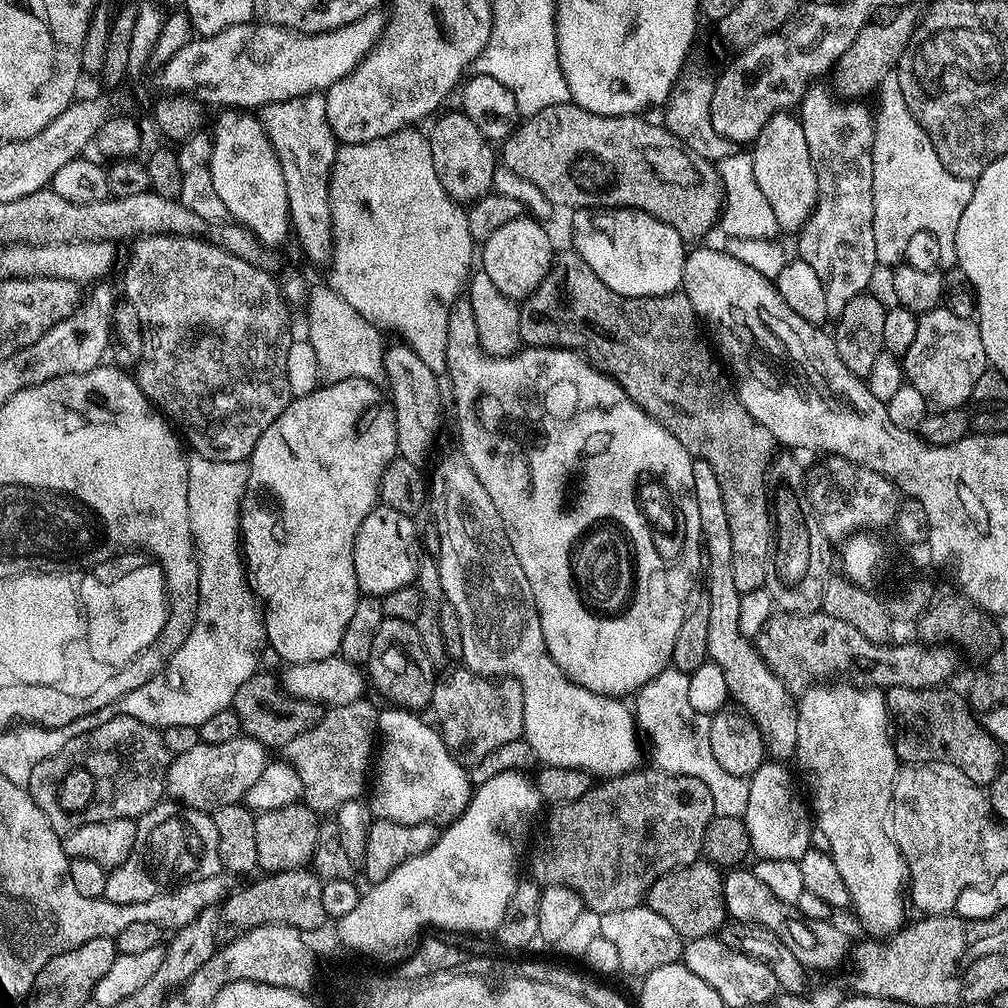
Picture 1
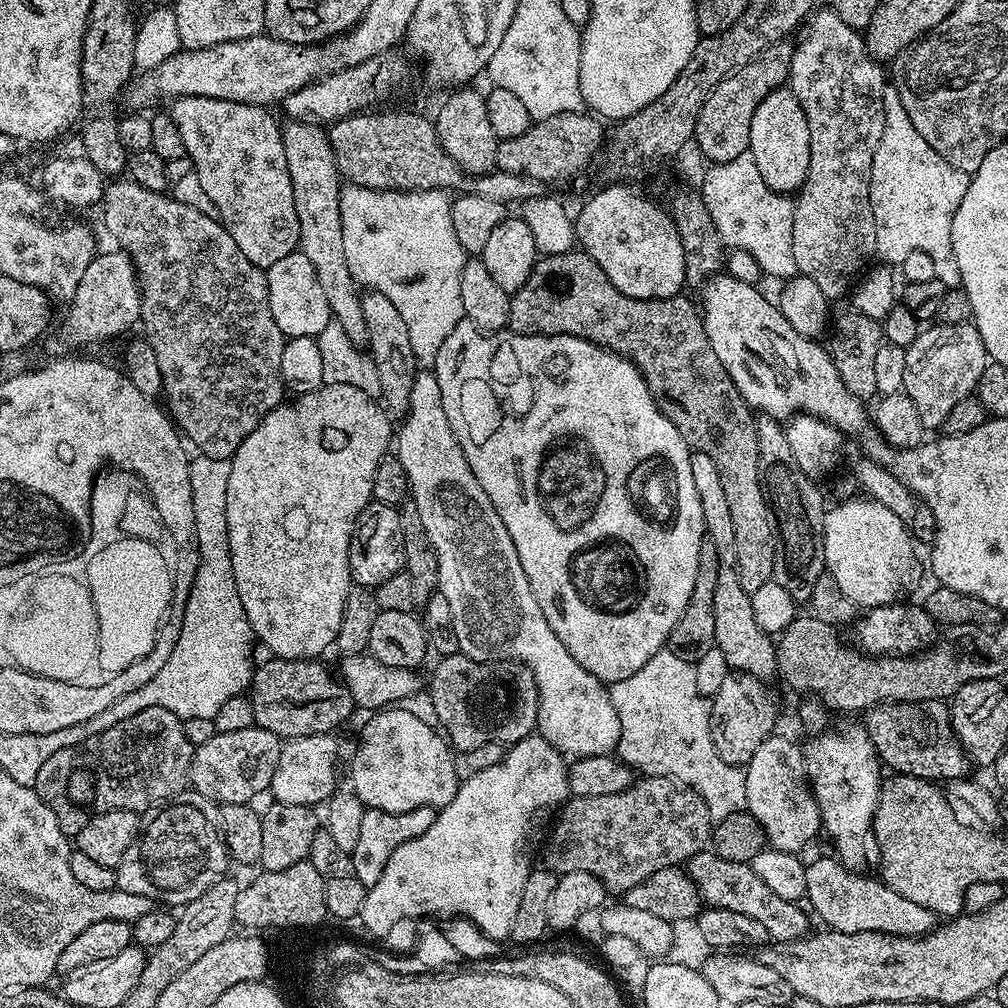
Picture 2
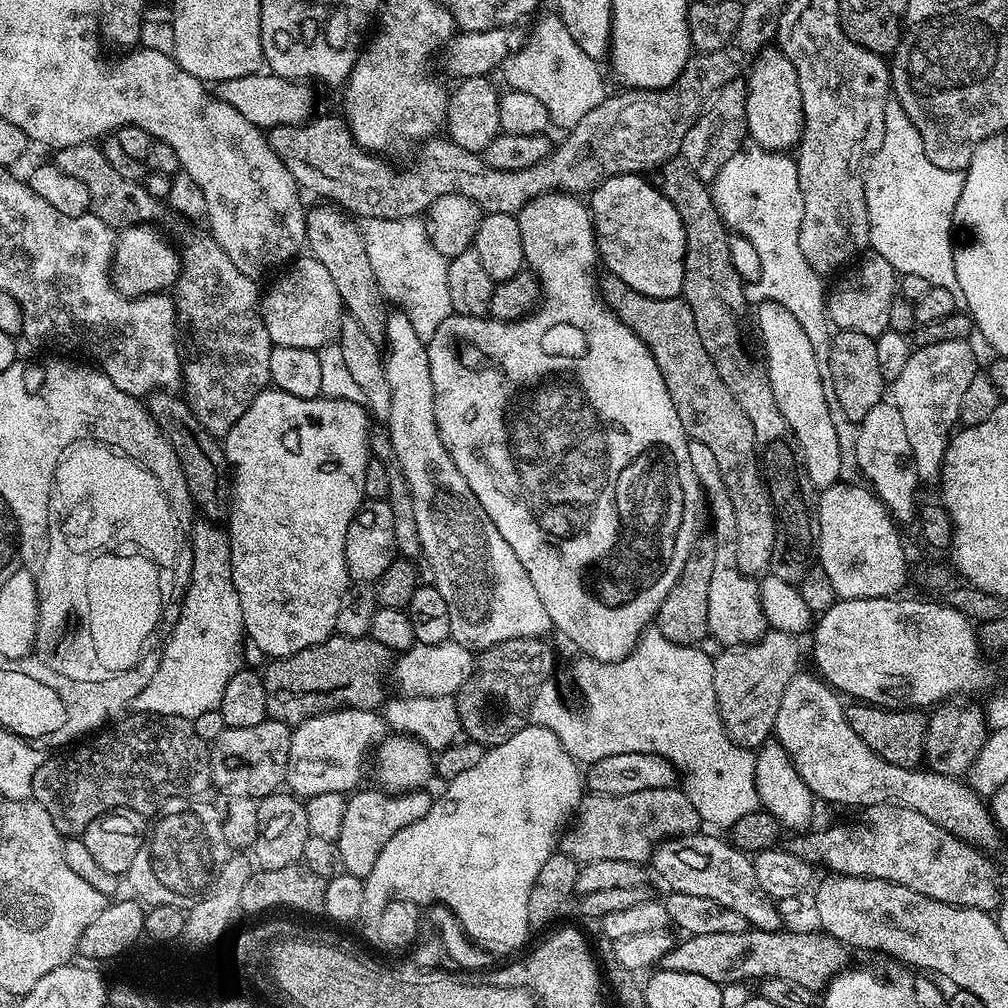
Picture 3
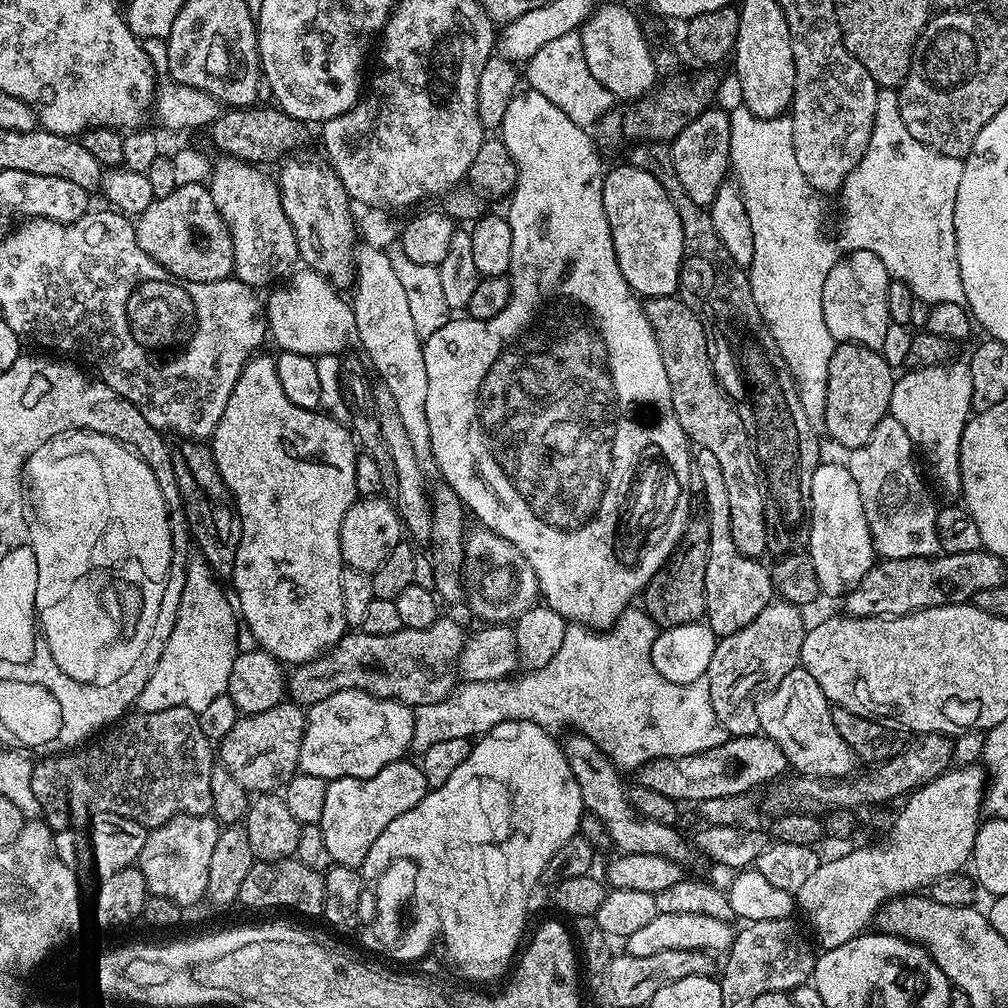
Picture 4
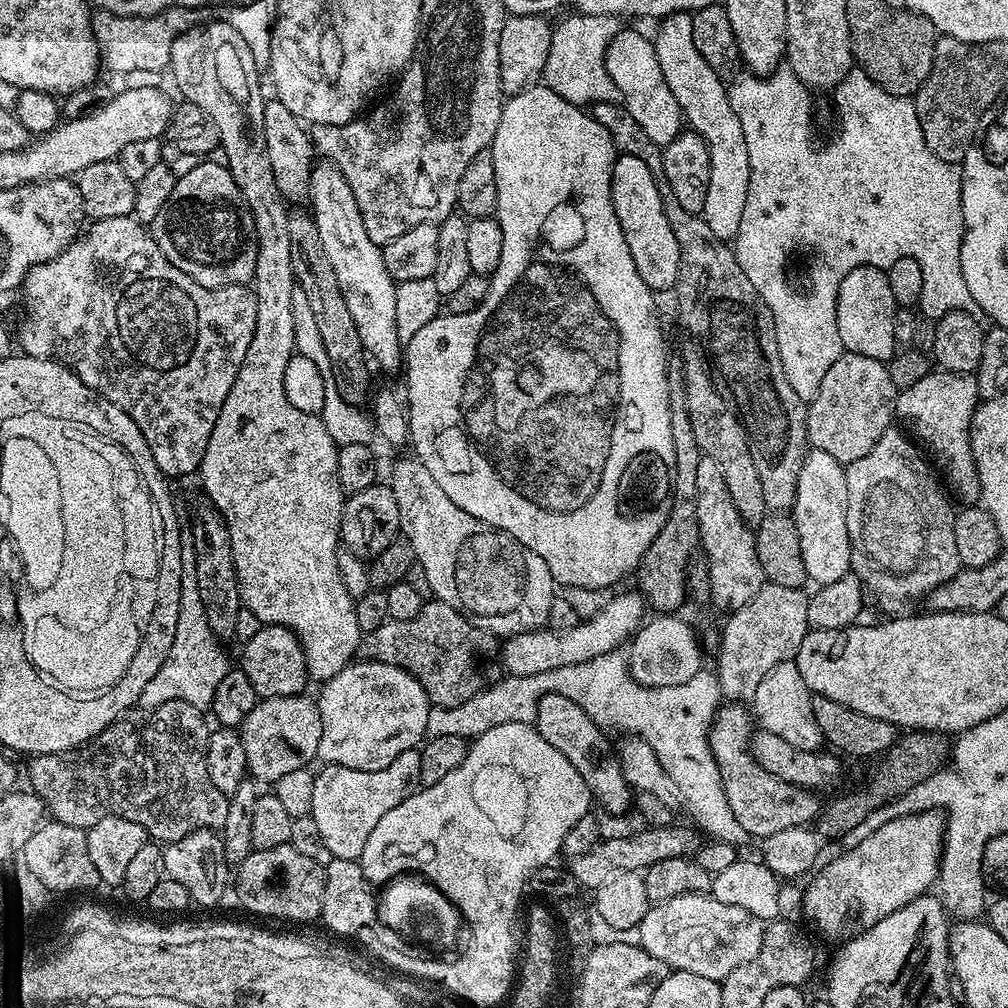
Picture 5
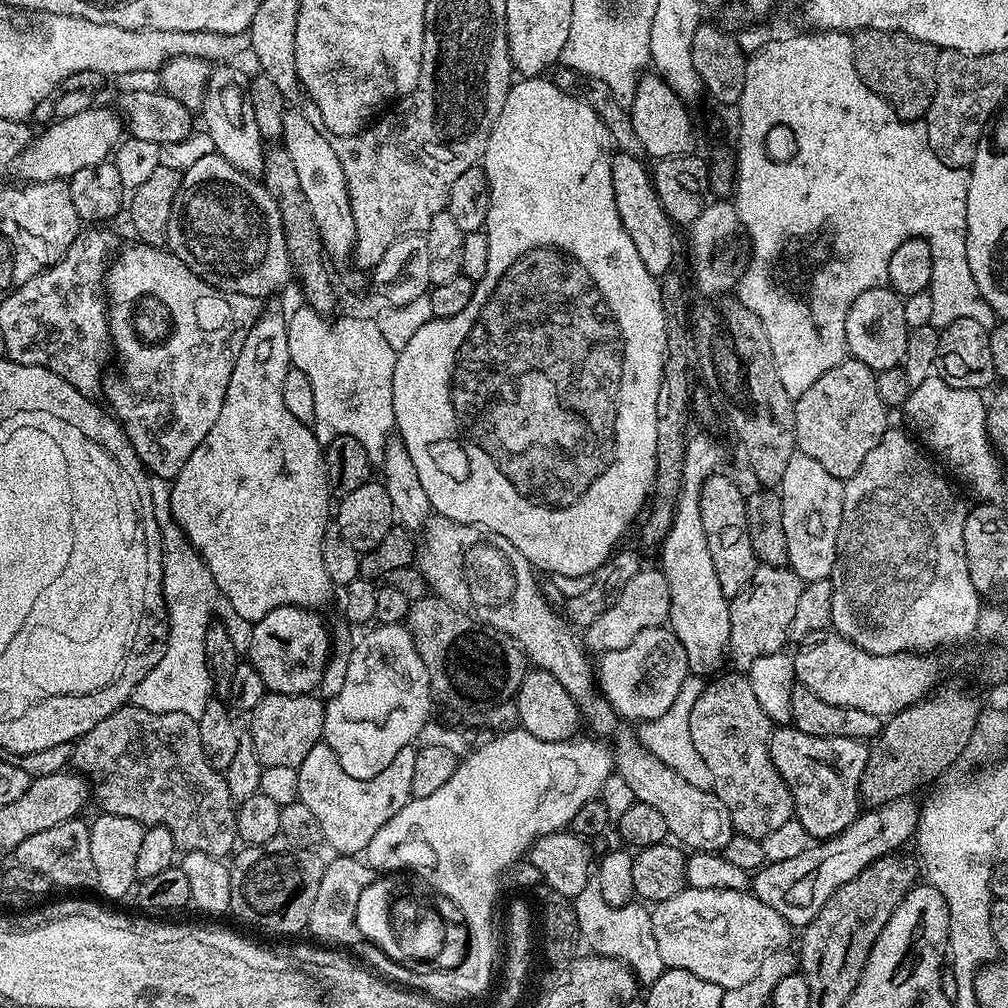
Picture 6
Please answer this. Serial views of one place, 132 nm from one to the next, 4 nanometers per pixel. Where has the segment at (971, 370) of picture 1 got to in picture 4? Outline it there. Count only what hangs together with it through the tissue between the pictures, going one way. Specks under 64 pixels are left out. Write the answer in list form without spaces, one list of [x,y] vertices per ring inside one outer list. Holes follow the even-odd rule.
[[[949,362],[947,364],[938,364],[936,366],[926,366],[925,368],[914,368],[905,371],[905,376],[902,374],[896,376],[896,385],[892,391],[892,397],[890,398],[890,406],[888,407],[890,415],[900,423],[902,430],[906,430],[906,434],[910,434],[910,442],[913,449],[928,463],[928,468],[932,471],[932,476],[936,479],[935,491],[941,492],[944,496],[949,496],[947,499],[952,502],[959,501],[961,499],[960,491],[962,490],[962,478],[960,477],[960,463],[958,462],[958,454],[960,453],[960,439],[962,438],[962,430],[966,426],[969,416],[973,415],[972,410],[972,391],[970,390],[970,370],[967,363],[964,362]]]

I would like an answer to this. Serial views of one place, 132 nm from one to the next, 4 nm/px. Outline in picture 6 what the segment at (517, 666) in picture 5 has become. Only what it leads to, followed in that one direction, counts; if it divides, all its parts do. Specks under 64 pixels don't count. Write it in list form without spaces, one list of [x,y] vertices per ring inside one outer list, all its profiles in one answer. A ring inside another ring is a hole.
[[[644,566],[638,574],[634,574],[634,578],[630,578],[630,582],[626,582],[626,586],[616,595],[615,602],[598,614],[598,618],[594,618],[594,622],[583,633],[582,640],[589,653],[622,650],[622,646],[630,646],[630,642],[634,642],[642,630],[667,625],[669,614],[670,586],[663,572],[656,566]]]

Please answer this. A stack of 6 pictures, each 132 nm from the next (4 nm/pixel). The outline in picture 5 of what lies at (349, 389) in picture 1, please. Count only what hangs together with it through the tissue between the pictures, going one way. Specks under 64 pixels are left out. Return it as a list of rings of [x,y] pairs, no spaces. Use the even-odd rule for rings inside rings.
[[[276,240],[276,242],[264,242],[261,248],[270,248],[270,254],[266,256],[266,264],[256,264],[256,278],[254,291],[256,294],[256,309],[258,318],[254,322],[254,338],[250,342],[250,350],[246,350],[246,358],[242,358],[242,366],[238,370],[238,378],[234,378],[234,386],[230,386],[230,394],[226,402],[222,402],[222,410],[218,414],[218,422],[210,434],[210,442],[206,442],[206,454],[202,454],[202,462],[198,469],[200,484],[203,495],[207,496],[209,502],[220,512],[229,530],[230,548],[233,551],[234,570],[237,571],[237,584],[240,587],[240,598],[243,607],[253,616],[260,620],[261,625],[277,624],[288,628],[298,639],[304,651],[308,675],[313,681],[323,682],[334,678],[338,670],[345,668],[347,664],[353,663],[358,649],[362,643],[362,633],[358,626],[356,617],[356,605],[354,598],[346,594],[346,586],[342,586],[342,578],[338,574],[338,549],[341,547],[340,519],[344,513],[344,502],[346,494],[338,482],[338,445],[334,438],[326,430],[323,419],[314,413],[302,413],[295,409],[287,401],[285,387],[285,369],[290,363],[290,358],[296,352],[294,342],[294,314],[292,313],[292,299],[298,291],[296,287],[296,275],[294,266],[290,262],[290,240]]]

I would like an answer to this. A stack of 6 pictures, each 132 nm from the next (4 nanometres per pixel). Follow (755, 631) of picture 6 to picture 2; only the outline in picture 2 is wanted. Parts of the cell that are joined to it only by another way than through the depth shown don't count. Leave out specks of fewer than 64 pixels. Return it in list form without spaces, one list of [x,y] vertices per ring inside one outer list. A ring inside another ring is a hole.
[[[732,670],[716,696],[711,697],[710,730],[714,738],[714,750],[718,750],[718,758],[722,758],[722,762],[747,766],[758,751],[758,746],[762,746],[762,742],[766,742],[766,738],[777,731],[776,700],[768,687],[757,676]]]

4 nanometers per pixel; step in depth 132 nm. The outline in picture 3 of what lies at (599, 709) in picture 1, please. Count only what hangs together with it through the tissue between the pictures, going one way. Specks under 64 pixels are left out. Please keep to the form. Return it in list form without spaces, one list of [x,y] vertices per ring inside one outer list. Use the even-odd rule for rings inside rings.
[[[399,310],[389,315],[384,340],[384,369],[386,378],[390,378],[390,414],[386,421],[386,431],[398,454],[398,462],[402,462],[404,477],[414,498],[418,537],[423,540],[423,551],[432,563],[431,579],[442,598],[446,598],[446,606],[450,606],[452,639],[467,648],[483,650],[514,638],[547,637],[547,632],[553,631],[550,614],[546,614],[546,606],[542,606],[542,598],[538,598],[538,590],[534,590],[534,582],[530,582],[526,566],[518,562],[518,554],[510,550],[506,538],[498,534],[498,526],[490,522],[490,514],[482,510],[482,502],[478,502],[474,490],[470,490],[466,478],[462,478],[458,466],[454,466],[454,458],[450,458],[438,434],[438,422],[434,418],[434,382],[430,379],[427,343],[418,338],[418,330],[414,330],[410,318]]]

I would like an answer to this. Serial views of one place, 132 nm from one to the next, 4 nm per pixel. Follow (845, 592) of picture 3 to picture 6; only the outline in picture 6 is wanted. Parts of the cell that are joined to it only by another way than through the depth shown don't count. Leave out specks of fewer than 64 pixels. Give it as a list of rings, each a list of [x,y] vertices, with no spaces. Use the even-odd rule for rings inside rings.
[[[797,451],[782,474],[778,493],[782,504],[782,530],[786,530],[787,567],[805,584],[827,580],[836,565],[836,543],[842,522],[845,481],[822,467],[814,458]]]

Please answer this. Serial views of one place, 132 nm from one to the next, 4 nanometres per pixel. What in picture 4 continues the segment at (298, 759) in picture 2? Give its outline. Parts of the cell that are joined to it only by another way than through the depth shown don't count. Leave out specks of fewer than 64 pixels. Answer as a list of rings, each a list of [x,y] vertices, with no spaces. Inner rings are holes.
[[[357,688],[338,690],[330,698],[311,705],[306,712],[308,722],[304,727],[304,738],[300,747],[300,772],[314,774],[314,778],[337,780],[338,778],[370,778],[378,774],[390,762],[401,759],[404,751],[412,748],[412,735],[416,714],[409,705],[401,700],[389,700],[387,696],[375,696]]]

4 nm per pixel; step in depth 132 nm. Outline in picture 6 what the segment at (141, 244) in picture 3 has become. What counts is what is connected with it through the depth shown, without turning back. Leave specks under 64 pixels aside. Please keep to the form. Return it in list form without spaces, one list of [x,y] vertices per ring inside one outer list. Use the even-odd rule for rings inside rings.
[[[213,154],[194,162],[194,166],[190,166],[182,173],[180,189],[170,210],[166,248],[191,272],[198,274],[198,278],[213,284],[222,292],[237,292],[267,298],[271,292],[278,291],[287,282],[288,276],[290,280],[293,275],[292,263],[287,258],[276,260],[272,252],[264,253],[263,242],[256,240],[256,231],[259,230],[260,224],[255,220],[256,212],[252,209],[252,200],[248,197],[244,184],[246,177],[234,166],[230,166],[226,158]]]

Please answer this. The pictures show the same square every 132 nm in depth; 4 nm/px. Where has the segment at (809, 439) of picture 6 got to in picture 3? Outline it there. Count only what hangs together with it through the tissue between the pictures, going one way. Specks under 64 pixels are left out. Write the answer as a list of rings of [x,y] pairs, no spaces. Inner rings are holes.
[[[840,330],[831,337],[826,357],[826,376],[830,381],[835,407],[840,407],[839,415],[845,421],[859,422],[885,399],[886,381],[878,366],[878,346],[875,339],[866,334]]]

